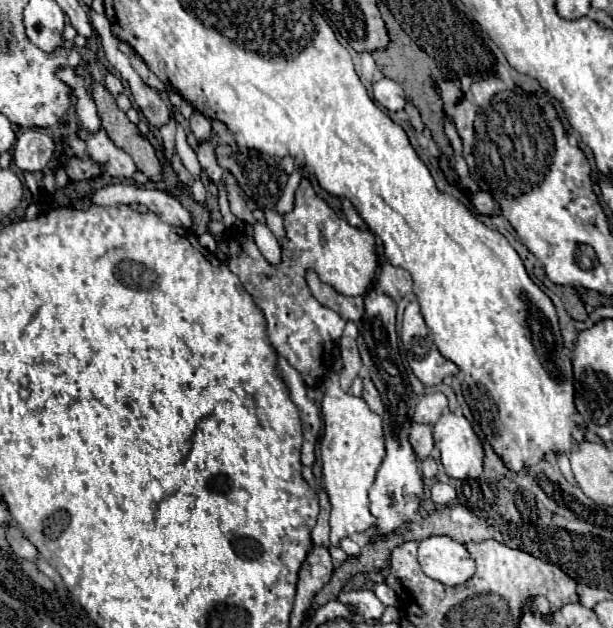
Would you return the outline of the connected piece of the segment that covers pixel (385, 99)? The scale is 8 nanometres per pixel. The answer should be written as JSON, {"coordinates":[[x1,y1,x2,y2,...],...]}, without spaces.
{"coordinates":[[387,77,373,83,372,99,383,105,387,111,399,111,405,107,405,97,403,97,401,85]]}

